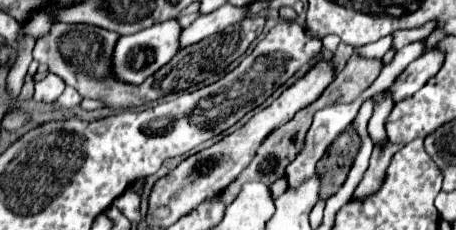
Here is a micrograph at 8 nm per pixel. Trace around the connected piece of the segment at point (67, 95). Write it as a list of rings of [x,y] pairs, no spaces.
[[[67,87],[65,91],[63,91],[63,95],[59,97],[59,105],[61,107],[65,107],[65,109],[73,109],[73,107],[77,107],[79,105],[79,101],[81,101],[81,95],[73,89],[73,87]]]

